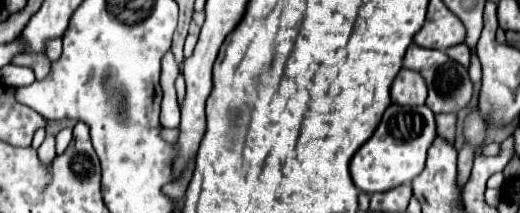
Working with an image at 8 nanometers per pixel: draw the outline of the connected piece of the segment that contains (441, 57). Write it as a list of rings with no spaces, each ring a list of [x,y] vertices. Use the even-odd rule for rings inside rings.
[[[412,43],[406,51],[406,57],[404,57],[404,67],[406,69],[412,69],[412,71],[418,71],[428,89],[430,89],[430,97],[426,101],[426,105],[438,115],[438,113],[458,113],[460,109],[468,107],[470,99],[472,99],[472,93],[474,93],[474,85],[468,77],[468,69],[462,67],[458,61],[450,59],[444,51],[436,51],[436,49],[424,49],[416,43]]]

